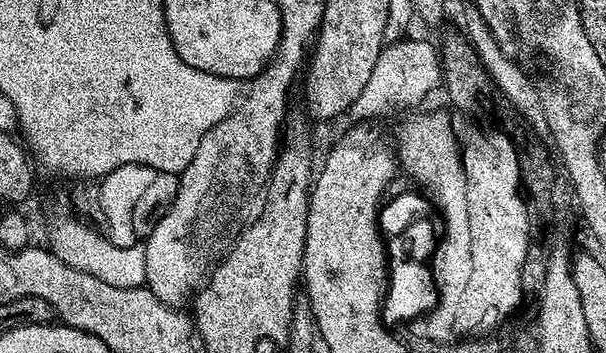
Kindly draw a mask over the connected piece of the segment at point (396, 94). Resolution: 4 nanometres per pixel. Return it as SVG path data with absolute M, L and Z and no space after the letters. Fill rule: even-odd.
M402 38L398 42L384 45L376 67L365 84L364 91L348 110L355 122L369 122L371 118L385 116L397 108L409 108L417 105L429 92L443 80L443 66L438 49L423 40Z

